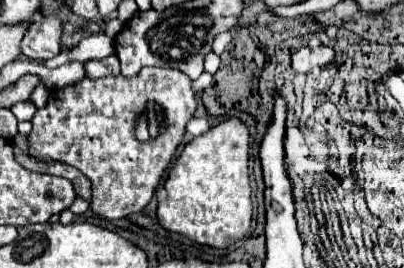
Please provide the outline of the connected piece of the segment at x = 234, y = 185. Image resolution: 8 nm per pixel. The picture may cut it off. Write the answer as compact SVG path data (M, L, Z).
M238 117L214 125L208 133L194 137L172 167L164 189L166 199L158 203L160 225L182 233L196 243L228 247L246 237L252 225L252 187L250 187L250 131Z

